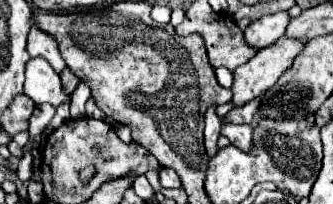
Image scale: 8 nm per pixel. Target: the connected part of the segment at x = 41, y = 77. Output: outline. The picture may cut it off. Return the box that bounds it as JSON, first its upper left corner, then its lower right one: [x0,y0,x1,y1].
[24,58,70,106]

